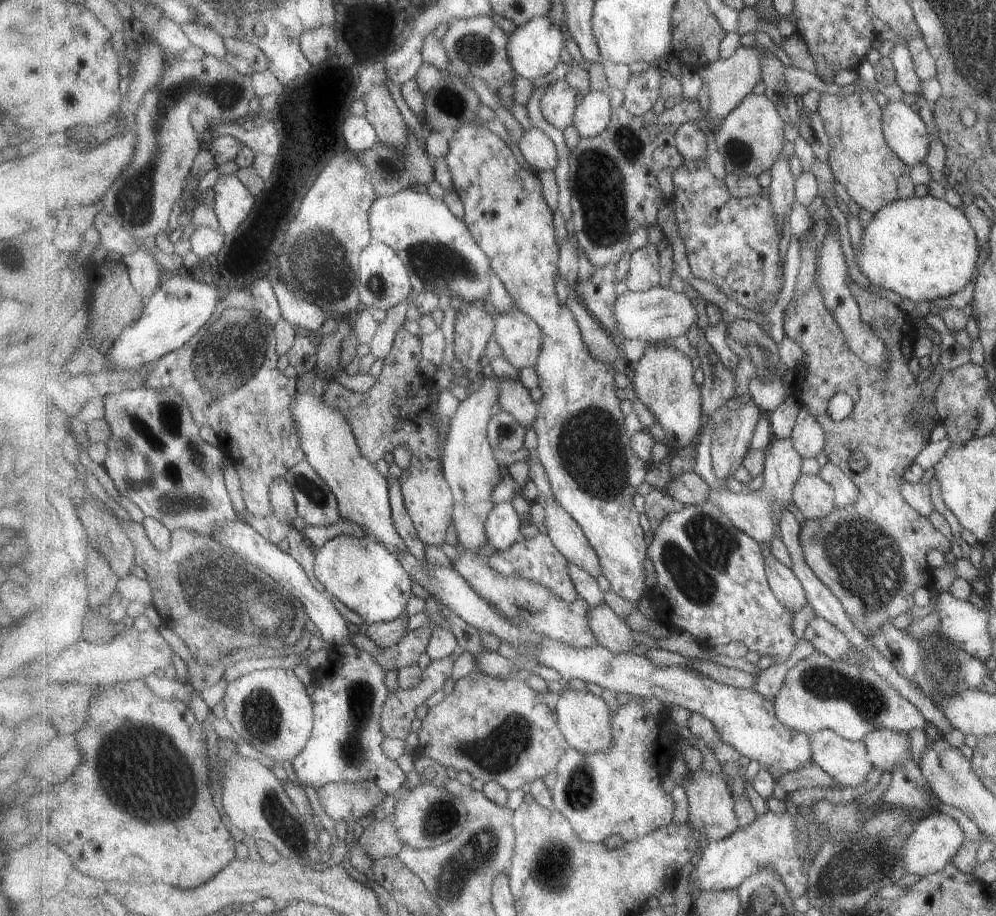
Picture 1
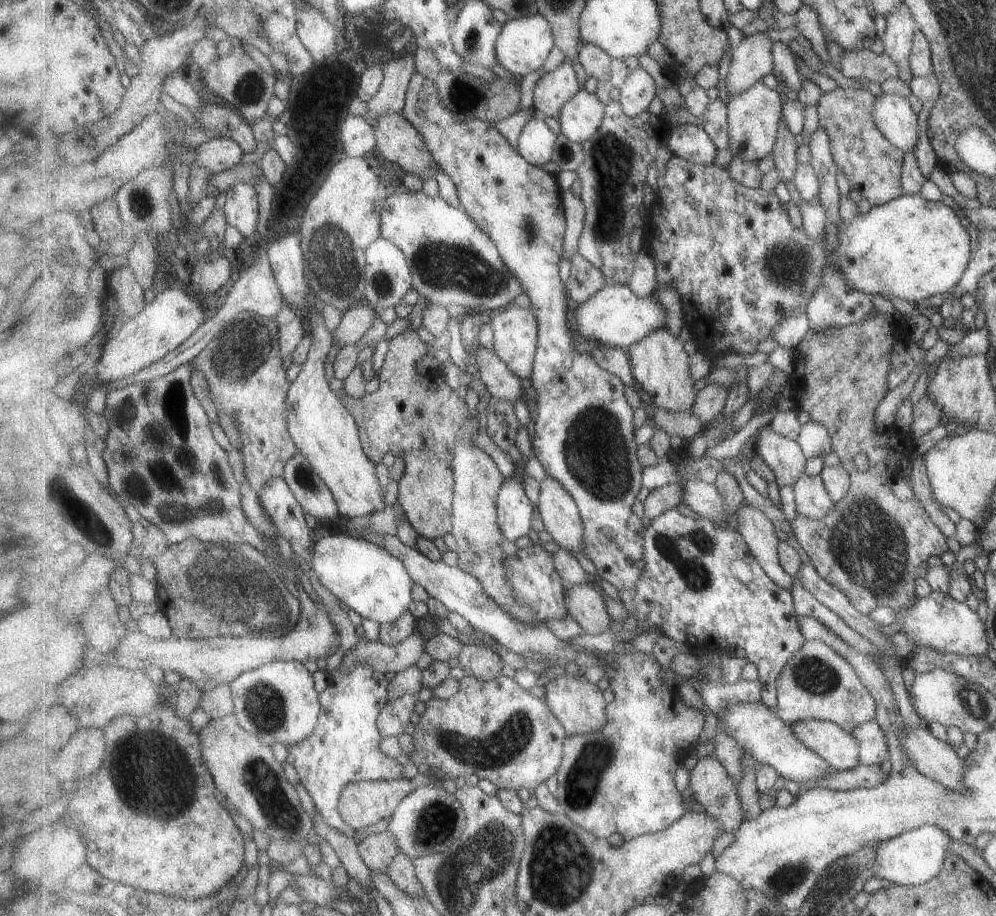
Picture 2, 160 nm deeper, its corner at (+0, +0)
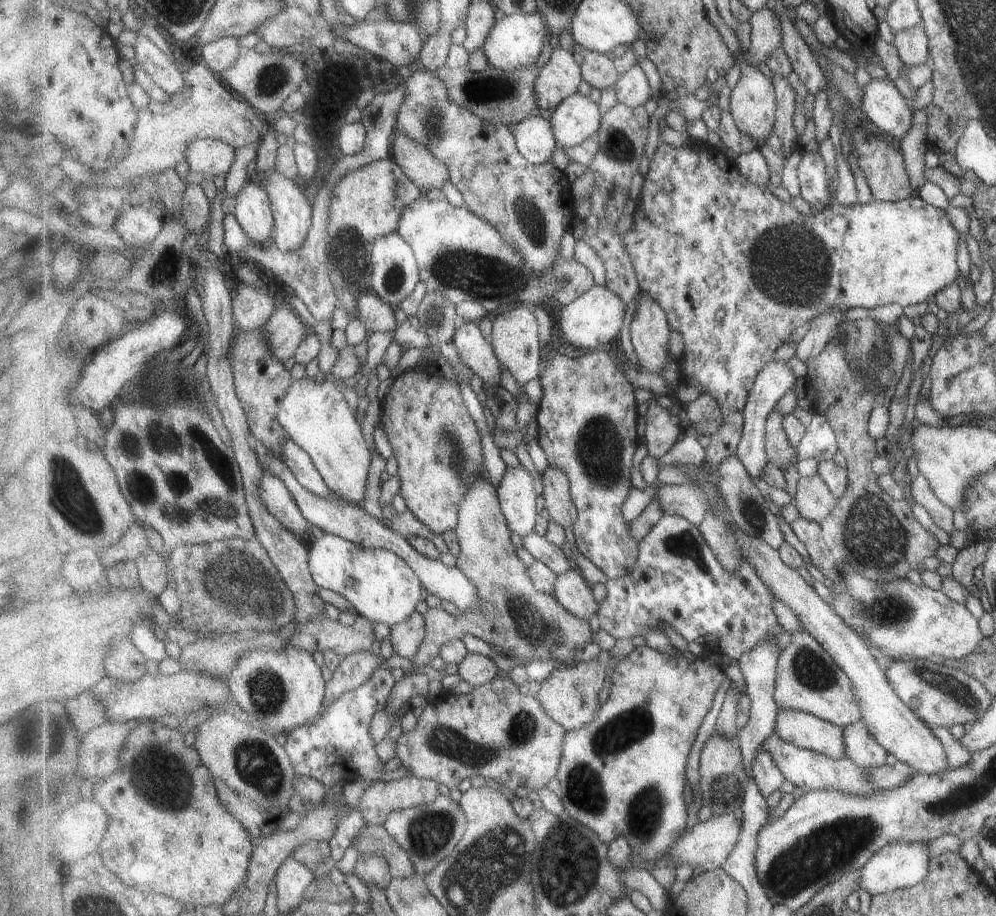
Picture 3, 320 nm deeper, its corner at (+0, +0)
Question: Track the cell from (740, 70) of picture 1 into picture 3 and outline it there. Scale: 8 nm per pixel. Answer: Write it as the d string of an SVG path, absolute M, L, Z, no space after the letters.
M768 6L758 10L749 20L751 26L750 46L747 50L749 63L757 67L764 63L776 48L782 46L784 30L780 16Z

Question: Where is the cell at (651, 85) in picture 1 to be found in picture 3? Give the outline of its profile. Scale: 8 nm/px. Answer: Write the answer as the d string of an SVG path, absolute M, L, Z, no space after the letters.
M639 63L620 75L614 87L618 102L625 103L630 107L645 104L652 94L648 75Z

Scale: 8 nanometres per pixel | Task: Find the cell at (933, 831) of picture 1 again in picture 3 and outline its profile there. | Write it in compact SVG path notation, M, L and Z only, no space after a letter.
M889 843L884 846L861 870L860 888L871 896L893 892L901 887L912 887L923 882L930 869L930 852L928 843Z

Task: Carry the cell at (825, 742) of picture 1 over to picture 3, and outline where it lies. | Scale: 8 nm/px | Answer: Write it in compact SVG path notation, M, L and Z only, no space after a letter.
M780 709L776 718L776 733L803 749L814 750L834 759L845 754L845 729L811 713Z

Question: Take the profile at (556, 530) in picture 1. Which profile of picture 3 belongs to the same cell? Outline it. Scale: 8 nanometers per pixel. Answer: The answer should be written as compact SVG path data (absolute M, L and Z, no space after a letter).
M551 466L540 476L543 484L542 509L561 526L573 526L578 508L572 497L569 477L563 470Z

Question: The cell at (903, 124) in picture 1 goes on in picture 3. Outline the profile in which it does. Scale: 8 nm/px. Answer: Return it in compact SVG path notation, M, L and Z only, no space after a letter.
M871 79L864 87L862 108L883 133L901 140L913 124L914 110L890 79Z

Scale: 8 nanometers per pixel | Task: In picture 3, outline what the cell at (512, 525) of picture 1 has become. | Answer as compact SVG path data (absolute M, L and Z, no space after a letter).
M523 466L509 467L498 486L498 497L510 530L522 538L531 534L542 509L533 474Z

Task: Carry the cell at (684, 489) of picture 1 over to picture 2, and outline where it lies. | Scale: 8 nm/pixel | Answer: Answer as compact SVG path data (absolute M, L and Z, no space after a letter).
M669 483L650 491L644 501L646 516L643 522L649 525L664 512L674 509L682 501L684 486L685 483Z

